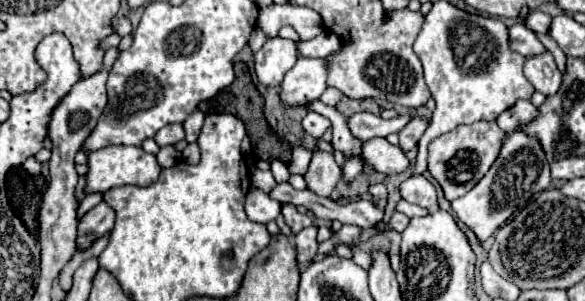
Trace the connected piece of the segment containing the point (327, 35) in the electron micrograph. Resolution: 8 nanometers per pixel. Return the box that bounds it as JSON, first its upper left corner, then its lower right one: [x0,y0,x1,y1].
[298,30,340,58]

